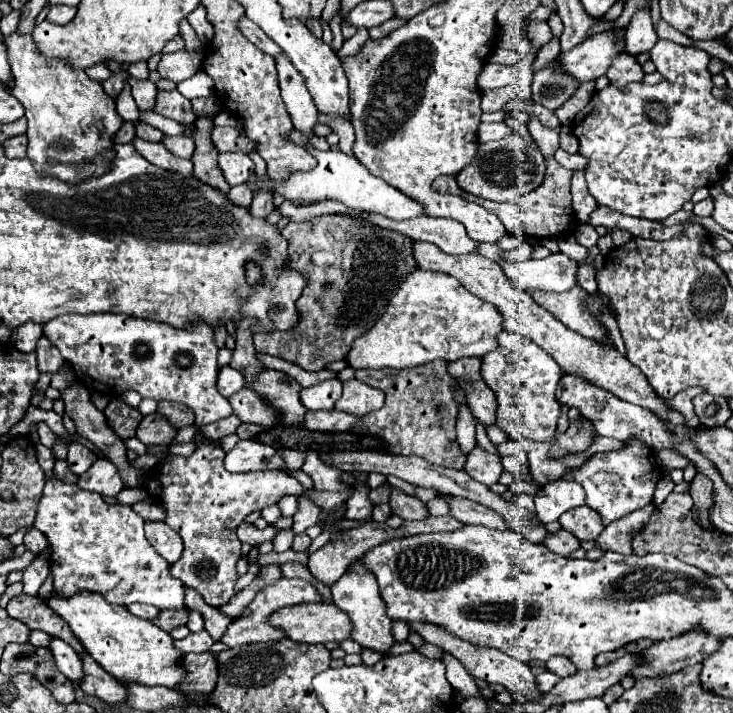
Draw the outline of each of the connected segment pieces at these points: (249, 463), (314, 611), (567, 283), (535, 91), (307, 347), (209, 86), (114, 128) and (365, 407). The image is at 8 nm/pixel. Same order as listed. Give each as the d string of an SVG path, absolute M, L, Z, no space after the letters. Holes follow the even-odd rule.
M240 440L226 454L228 472L254 472L254 470L288 470L280 452L256 440Z
M298 604L278 610L272 618L274 626L282 626L290 640L306 644L326 644L350 638L352 622L336 604Z
M550 254L542 260L528 262L502 262L502 268L512 282L518 282L526 288L538 288L546 292L566 292L576 286L574 272L576 262L564 254Z
M556 60L548 62L542 70L538 70L534 74L532 80L532 100L548 110L558 110L566 100L572 98L572 94L576 92L580 84L570 78L564 70L560 70L556 66Z
M326 214L308 222L290 222L282 236L290 242L290 266L308 278L306 292L296 302L300 324L294 330L256 334L258 354L270 354L302 366L308 372L342 360L352 342L362 336L384 314L388 300L410 272L416 270L414 240L402 232L374 224L358 224L356 218Z
M198 72L192 78L178 84L178 92L186 98L196 96L212 96L214 94L214 80L206 72Z
M14 32L10 36L4 36L4 46L8 52L8 62L12 70L12 82L8 84L8 90L14 98L22 102L26 108L26 118L28 118L28 158L32 160L34 168L38 172L56 176L62 182L82 182L90 176L100 176L110 168L110 158L112 158L112 138L122 126L122 118L116 112L116 102L110 98L102 84L96 80L90 80L84 70L74 68L68 60L60 58L46 58L38 48L36 42L32 40L32 34L20 34ZM54 158L60 160L56 166L46 166L46 160Z
M358 380L344 382L344 394L336 402L336 408L340 412L348 412L354 416L364 416L368 412L380 410L382 406L384 406L384 394Z

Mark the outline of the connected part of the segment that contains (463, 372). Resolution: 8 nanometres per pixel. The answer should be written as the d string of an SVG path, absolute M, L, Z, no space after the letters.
M460 358L458 362L450 362L448 370L462 384L474 420L484 428L488 428L496 424L498 402L496 402L496 394L486 386L482 378L480 366L482 366L482 358Z

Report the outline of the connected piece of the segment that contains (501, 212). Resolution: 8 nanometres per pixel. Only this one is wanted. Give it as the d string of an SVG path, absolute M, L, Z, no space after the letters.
M552 156L546 158L546 176L542 186L538 186L538 190L532 190L528 194L522 194L520 198L516 198L514 202L490 202L484 198L478 198L474 194L464 192L458 184L454 176L440 176L434 180L432 188L440 194L456 194L462 196L468 202L476 202L480 206L484 206L488 212L496 214L500 218L500 222L504 224L506 232L516 236L516 238L562 238L562 236L570 236L574 234L576 228L576 214L572 208L572 194L570 194L570 180L572 180L572 170L562 168Z

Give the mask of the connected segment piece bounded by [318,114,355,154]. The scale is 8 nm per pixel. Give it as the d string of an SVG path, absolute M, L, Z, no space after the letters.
M320 114L318 116L318 122L322 122L322 124L328 124L338 136L340 136L340 150L342 152L346 152L346 154L352 154L352 144L355 141L355 131L348 122L348 120L342 120L342 118L330 118L330 116L326 116L326 114Z

